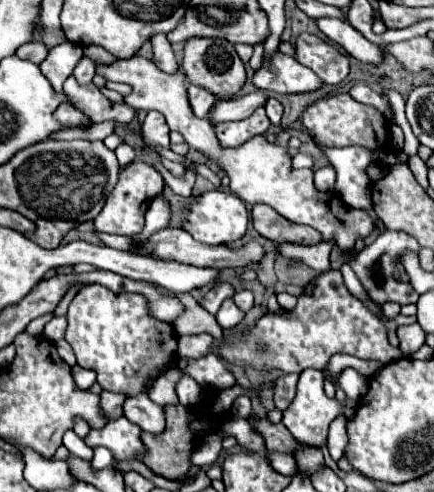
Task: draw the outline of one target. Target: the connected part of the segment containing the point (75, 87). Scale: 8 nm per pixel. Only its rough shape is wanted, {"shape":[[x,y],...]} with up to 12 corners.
{"shape":[[74,75],[64,93],[94,123],[132,123],[136,109],[112,103],[94,83],[80,85]]}

